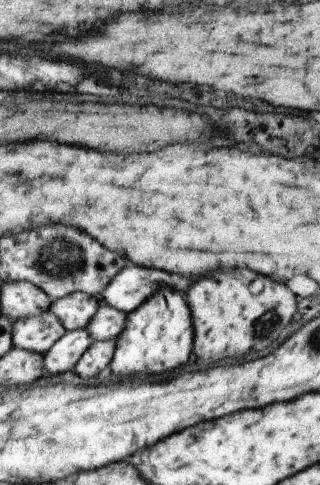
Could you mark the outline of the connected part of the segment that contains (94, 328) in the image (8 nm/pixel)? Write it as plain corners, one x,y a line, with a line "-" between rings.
102,303
86,329
94,341
116,340
124,330
127,316
124,311

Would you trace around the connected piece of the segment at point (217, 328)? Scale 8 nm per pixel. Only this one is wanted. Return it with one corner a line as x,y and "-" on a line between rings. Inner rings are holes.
246,268
214,272
206,278
200,278
184,296
194,326
194,354
210,364
226,358
242,358
246,354
270,348
280,338
296,312
296,296
286,288
286,284
274,282
-
256,278
262,280
264,288
254,296
248,286

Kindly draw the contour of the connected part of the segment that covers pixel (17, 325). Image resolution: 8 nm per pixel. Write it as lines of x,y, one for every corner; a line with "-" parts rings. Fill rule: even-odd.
50,310
38,316
17,318
12,325
13,346
46,354
67,330

